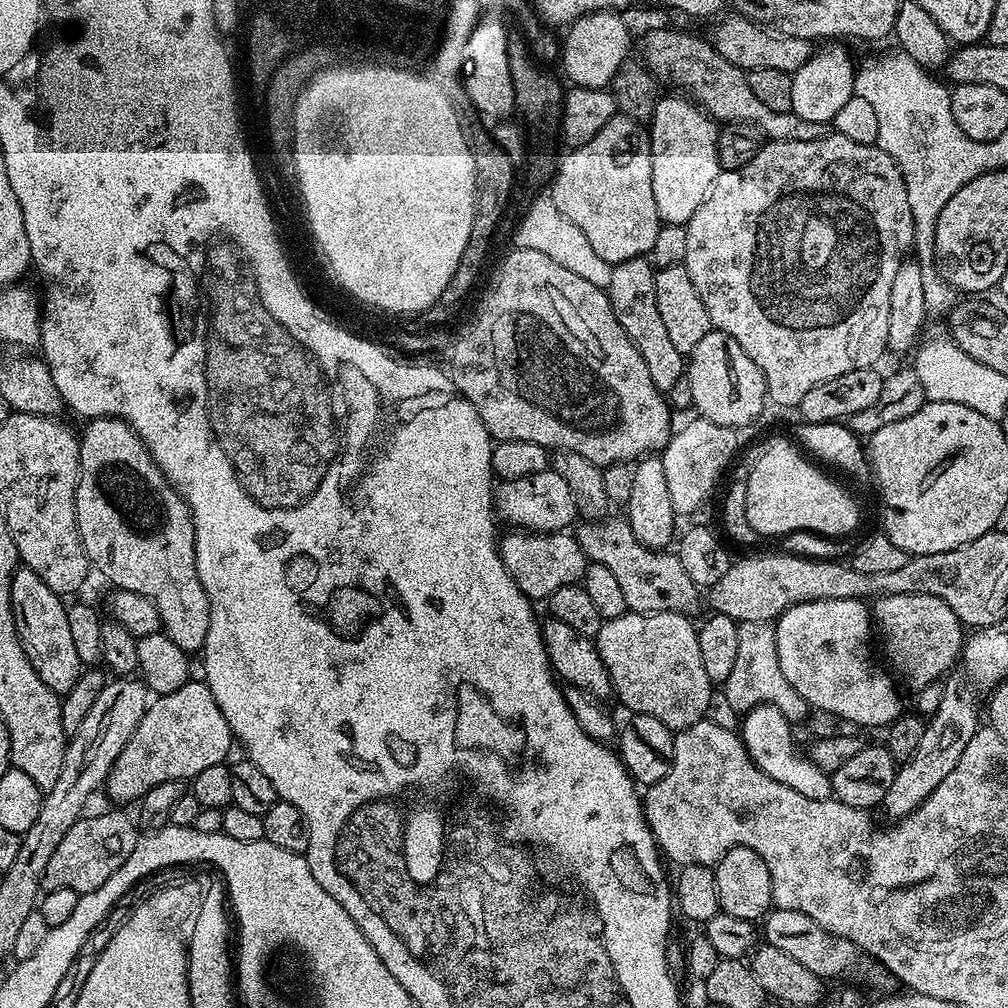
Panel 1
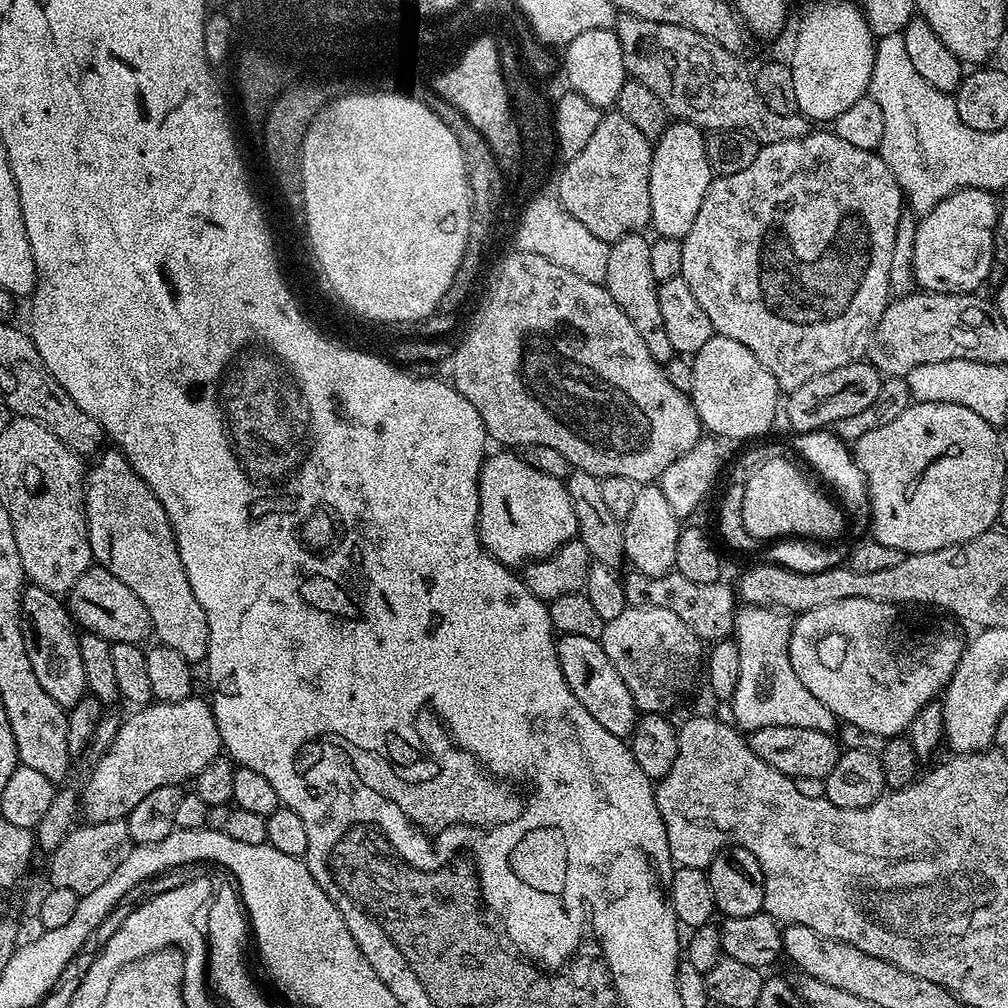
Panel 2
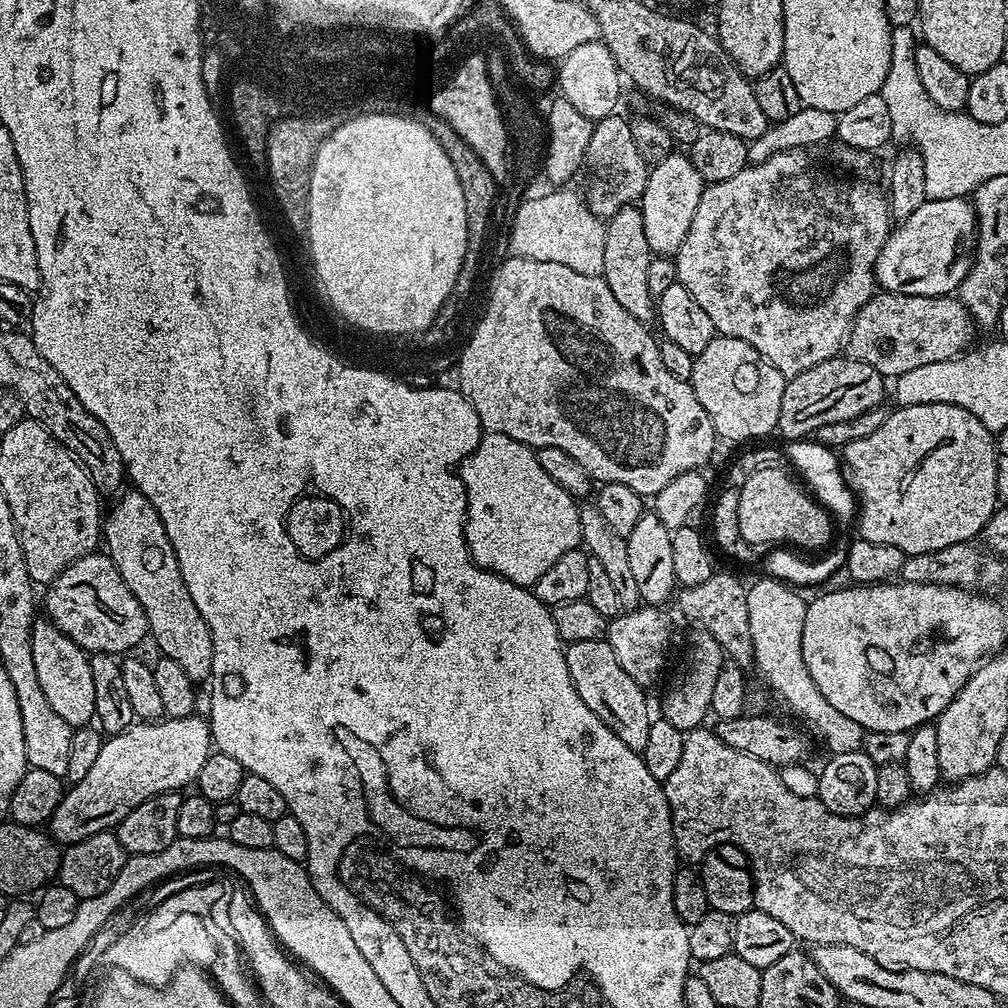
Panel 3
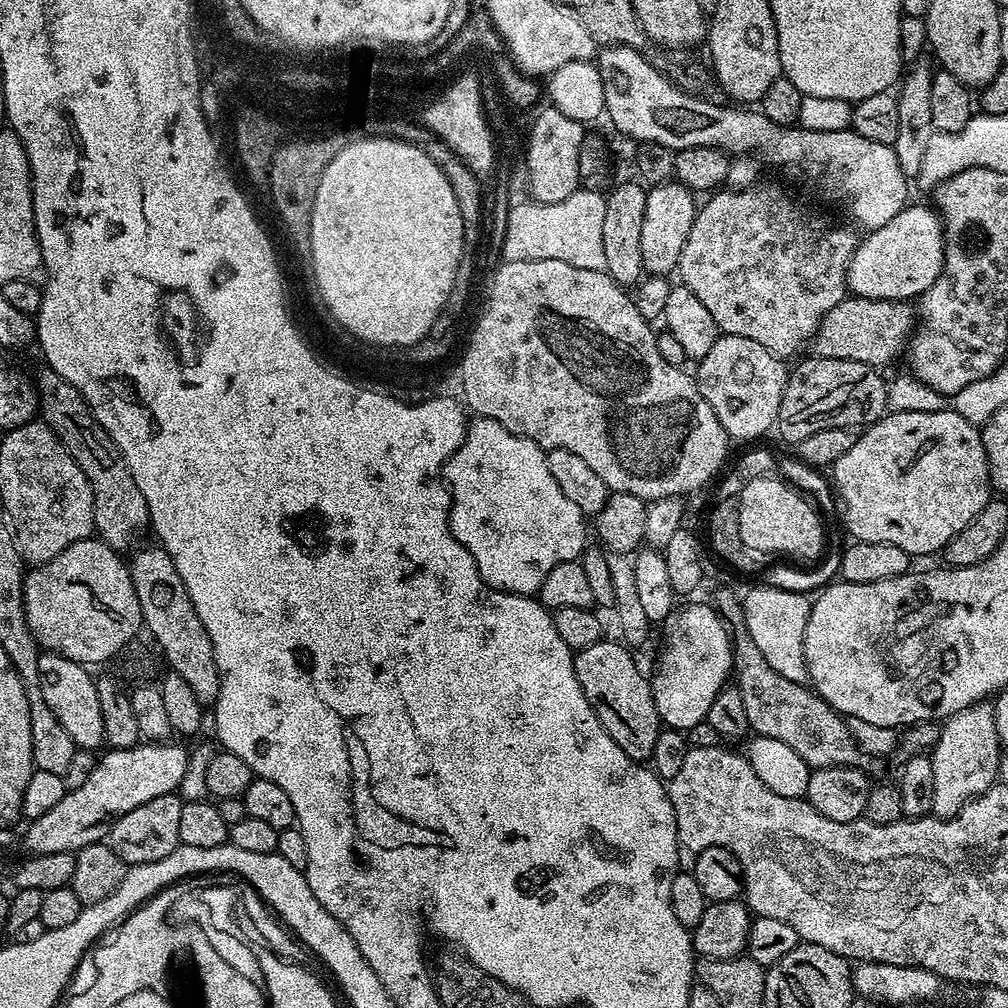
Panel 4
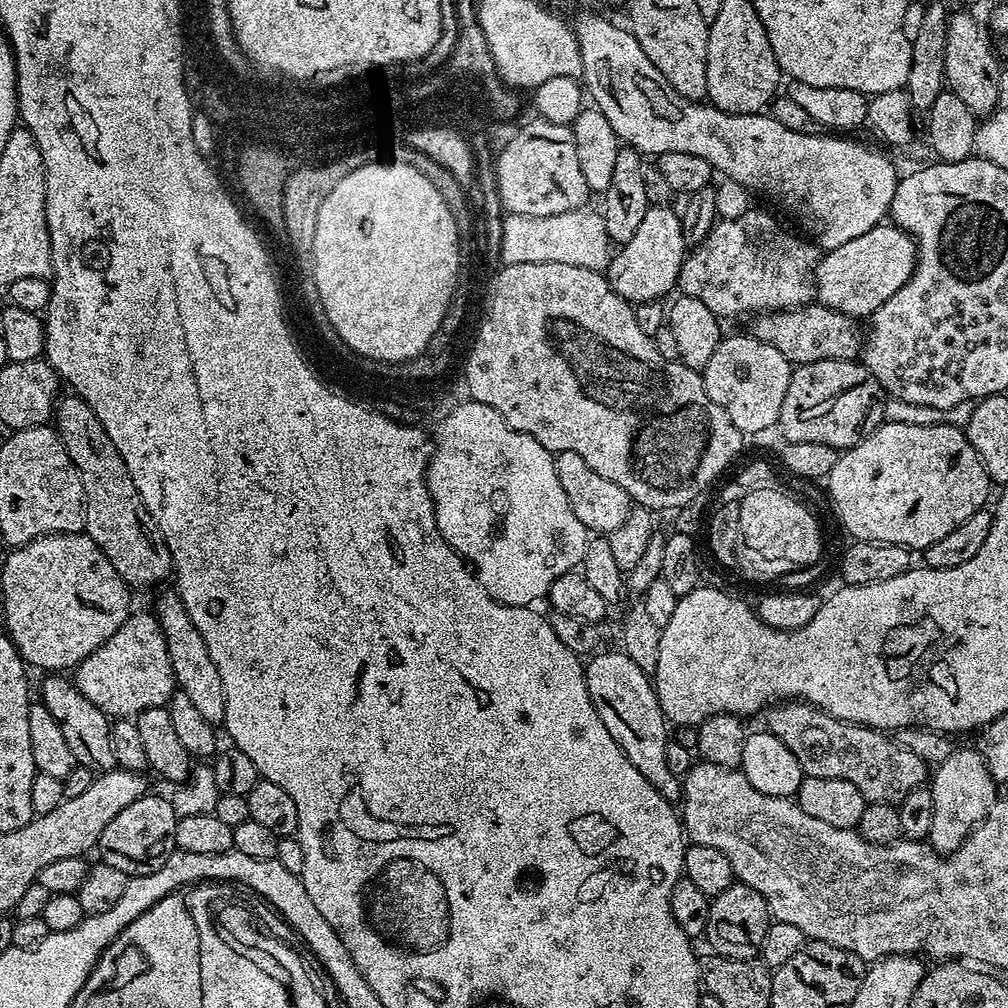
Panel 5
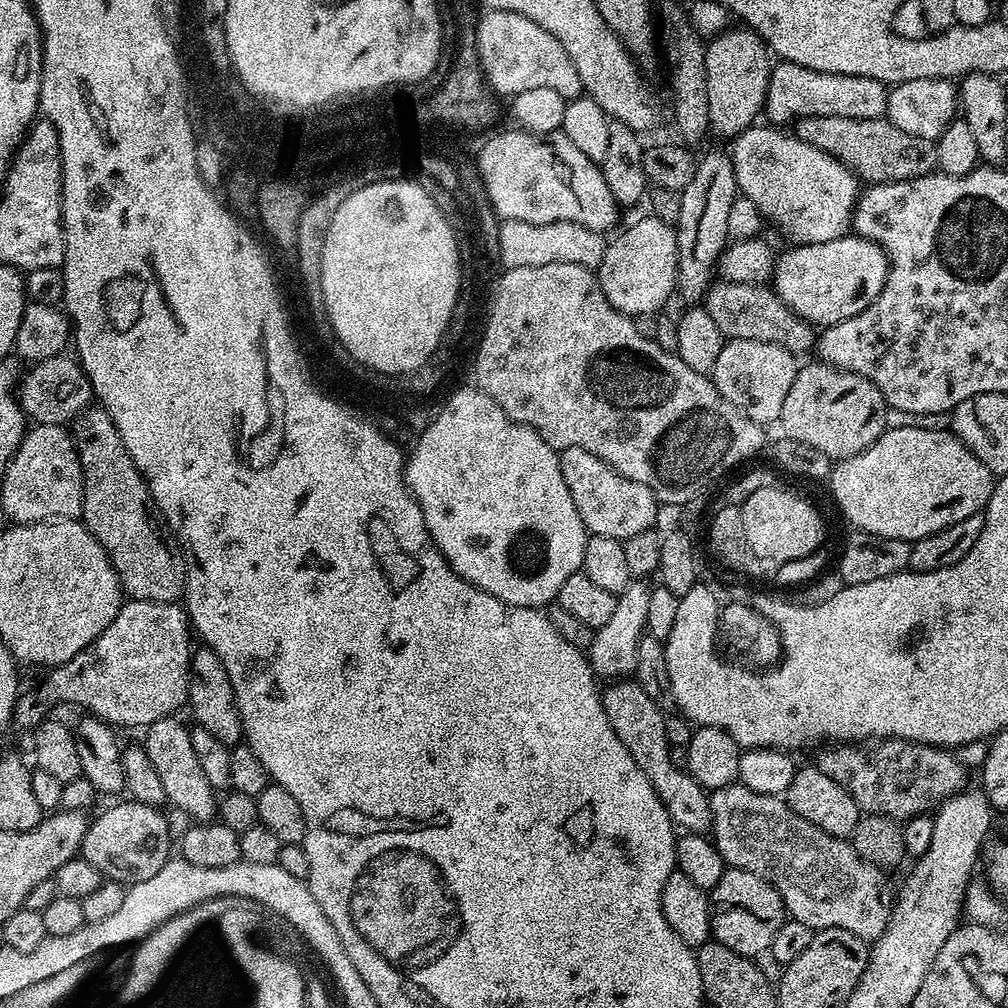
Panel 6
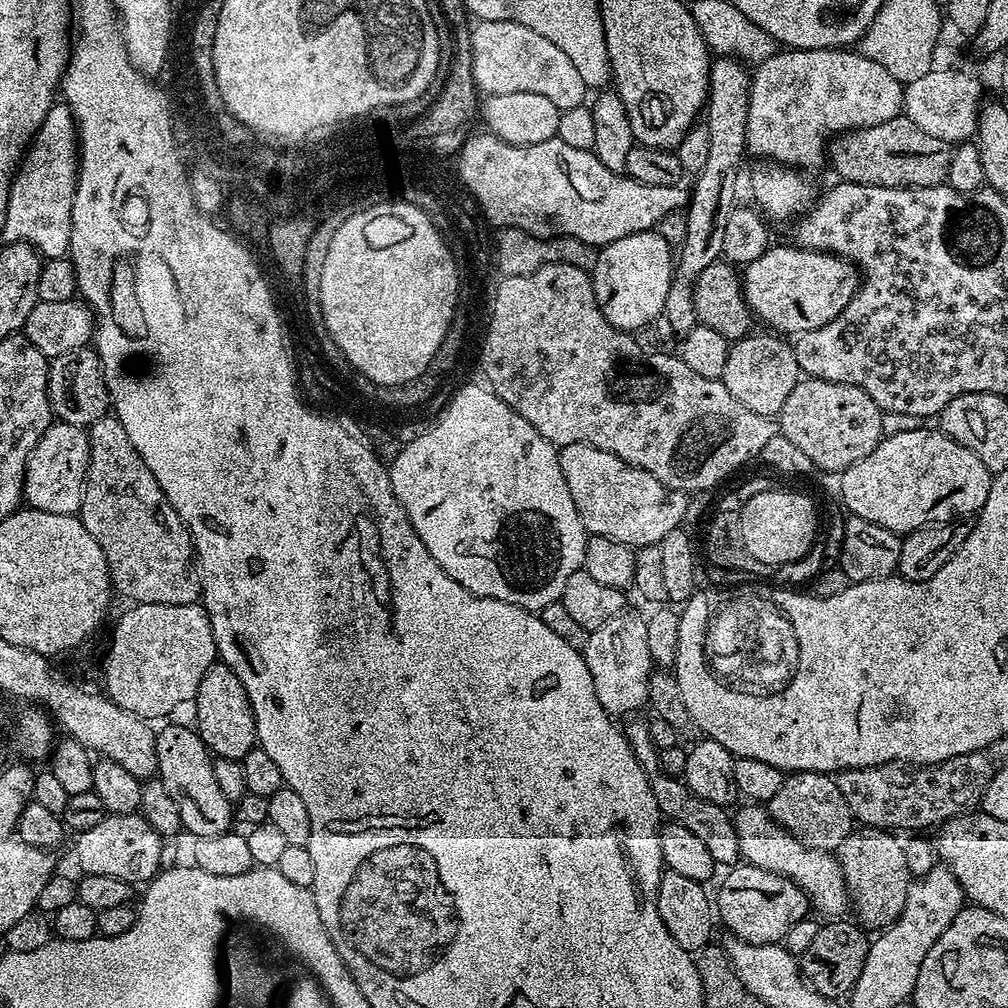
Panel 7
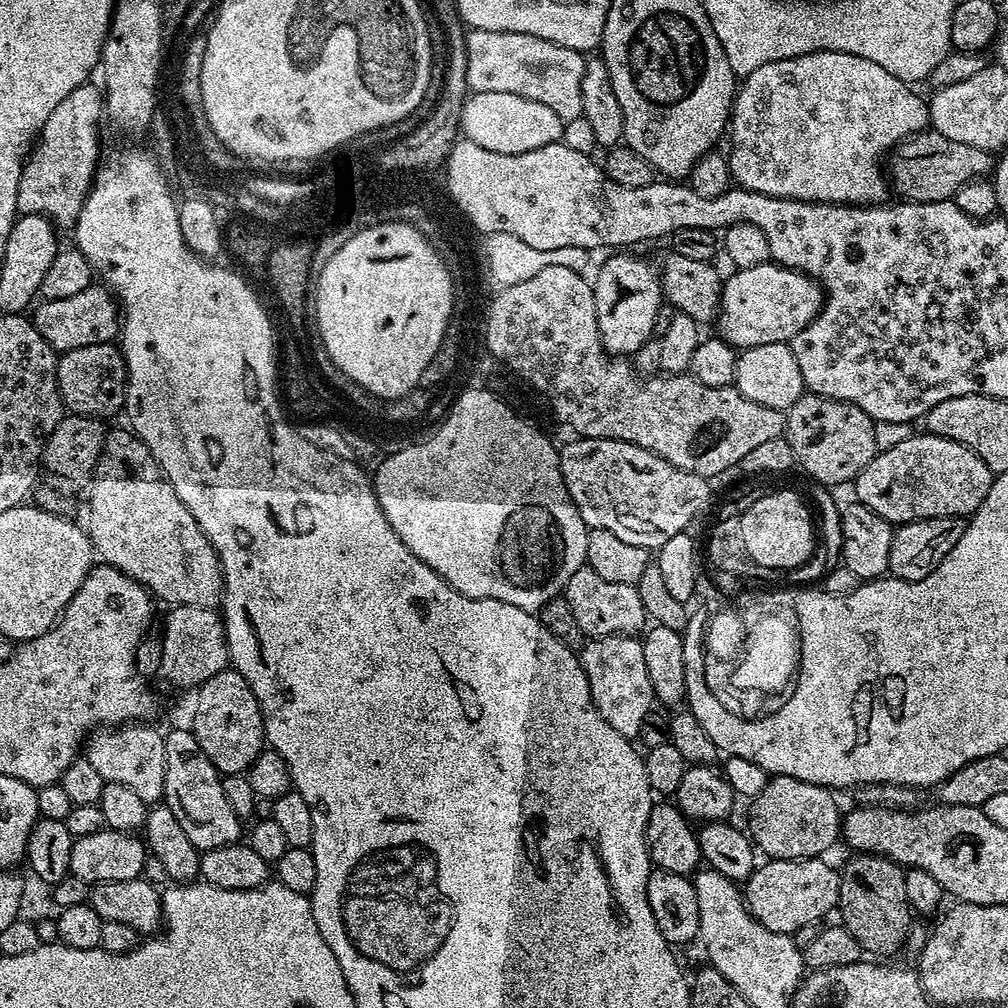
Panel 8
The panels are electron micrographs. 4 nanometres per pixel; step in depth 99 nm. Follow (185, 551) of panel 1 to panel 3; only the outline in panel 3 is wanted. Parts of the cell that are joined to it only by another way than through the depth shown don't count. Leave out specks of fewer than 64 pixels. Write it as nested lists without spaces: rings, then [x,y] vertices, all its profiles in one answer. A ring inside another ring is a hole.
[[[126,492],[115,497],[116,505],[109,512],[107,509],[102,520],[106,554],[114,566],[118,566],[118,574],[122,574],[122,582],[130,586],[130,594],[138,598],[148,619],[150,640],[160,647],[159,655],[170,662],[178,662],[178,667],[194,682],[211,681],[214,666],[212,631],[202,614],[198,614],[198,606],[194,606],[186,582],[182,582],[174,546],[170,546],[170,538],[166,538],[166,526],[162,526],[158,510],[154,510],[141,492]]]

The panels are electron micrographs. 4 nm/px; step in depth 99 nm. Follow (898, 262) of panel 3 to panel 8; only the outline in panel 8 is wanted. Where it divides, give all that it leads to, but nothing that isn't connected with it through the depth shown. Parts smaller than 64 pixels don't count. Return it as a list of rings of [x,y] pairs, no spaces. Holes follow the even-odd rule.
[[[766,263],[758,266],[750,266],[749,268],[737,268],[731,273],[733,276],[723,281],[720,290],[720,310],[716,313],[714,328],[717,328],[719,339],[725,340],[737,350],[745,348],[753,348],[754,346],[766,346],[767,344],[788,344],[794,338],[794,334],[798,334],[801,330],[813,320],[820,312],[820,307],[824,305],[824,294],[819,284],[812,279],[811,276],[804,275],[803,272],[795,272],[793,268],[783,268],[781,264]]]

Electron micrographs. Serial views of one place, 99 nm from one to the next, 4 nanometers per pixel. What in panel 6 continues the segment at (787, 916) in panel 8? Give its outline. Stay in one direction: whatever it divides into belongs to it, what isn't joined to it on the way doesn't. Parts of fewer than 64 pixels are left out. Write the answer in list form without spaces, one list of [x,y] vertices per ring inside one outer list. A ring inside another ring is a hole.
[[[729,867],[722,878],[718,878],[718,886],[710,889],[710,907],[711,939],[749,958],[759,957],[759,952],[767,953],[771,949],[774,934],[778,934],[778,926],[786,919],[784,903],[776,887],[758,874],[741,868]]]

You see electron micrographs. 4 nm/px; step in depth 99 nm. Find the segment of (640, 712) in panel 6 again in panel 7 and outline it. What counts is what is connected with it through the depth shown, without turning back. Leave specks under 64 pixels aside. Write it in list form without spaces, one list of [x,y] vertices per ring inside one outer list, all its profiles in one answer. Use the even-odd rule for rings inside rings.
[[[640,718],[629,719],[625,723],[629,724],[623,725],[622,731],[625,738],[628,739],[630,750],[634,750],[634,758],[638,758],[638,762],[644,768],[644,773],[652,781],[654,802],[658,802],[658,810],[661,817],[673,824],[686,826],[686,830],[690,830],[690,834],[695,834],[703,845],[706,846],[707,852],[710,853],[710,858],[717,866],[735,865],[740,860],[740,851],[736,845],[734,820],[730,815],[729,809],[723,804],[711,804],[702,798],[698,798],[686,787],[683,779],[667,776],[660,769],[660,754],[650,738],[648,720],[644,718],[642,720],[636,719]]]

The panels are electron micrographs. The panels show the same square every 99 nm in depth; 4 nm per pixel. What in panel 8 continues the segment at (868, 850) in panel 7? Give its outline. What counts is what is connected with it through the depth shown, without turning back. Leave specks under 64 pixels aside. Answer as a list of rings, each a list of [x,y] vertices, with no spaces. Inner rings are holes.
[[[871,852],[852,854],[849,857],[840,872],[839,923],[847,932],[854,934],[854,938],[865,953],[873,952],[876,955],[873,957],[888,958],[884,956],[894,955],[903,946],[904,940],[906,944],[914,927],[914,913],[906,898],[905,869],[885,856],[873,856]]]

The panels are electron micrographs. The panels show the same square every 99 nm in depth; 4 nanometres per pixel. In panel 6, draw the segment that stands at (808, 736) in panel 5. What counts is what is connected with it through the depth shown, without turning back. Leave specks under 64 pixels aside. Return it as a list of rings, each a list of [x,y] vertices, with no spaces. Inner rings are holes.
[[[880,738],[875,742],[832,742],[821,747],[814,760],[814,767],[822,770],[826,778],[834,778],[854,798],[861,813],[869,816],[889,816],[897,822],[903,822],[915,816],[927,816],[935,813],[940,805],[951,796],[958,795],[969,787],[969,769],[947,748],[931,744],[916,744],[913,740],[894,740]]]

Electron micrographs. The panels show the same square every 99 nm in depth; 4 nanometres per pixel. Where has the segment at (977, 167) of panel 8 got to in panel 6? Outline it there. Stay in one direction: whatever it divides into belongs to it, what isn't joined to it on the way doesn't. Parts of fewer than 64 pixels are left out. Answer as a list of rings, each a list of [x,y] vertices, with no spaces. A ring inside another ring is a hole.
[[[814,114],[801,116],[795,121],[794,134],[806,146],[838,158],[861,181],[869,185],[889,184],[895,180],[913,180],[937,171],[936,141],[918,138],[918,134],[906,134],[898,130],[886,118],[846,118],[838,114]]]

